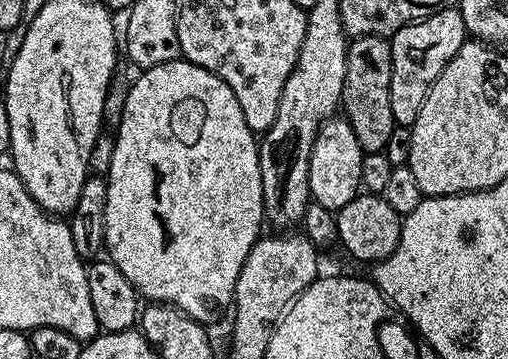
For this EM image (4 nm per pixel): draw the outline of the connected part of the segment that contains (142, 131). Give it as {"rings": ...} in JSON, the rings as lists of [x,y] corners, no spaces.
{"rings":[[[176,60],[157,64],[153,68],[142,71],[140,78],[127,90],[127,99],[123,102],[123,115],[119,118],[119,130],[115,134],[113,148],[113,164],[105,175],[108,188],[108,199],[105,200],[104,240],[105,254],[133,284],[140,296],[148,303],[165,302],[182,310],[193,321],[210,324],[223,309],[230,307],[235,300],[237,276],[241,276],[241,264],[245,264],[245,256],[253,248],[253,244],[261,237],[263,222],[265,226],[265,207],[263,205],[263,185],[261,184],[261,164],[259,163],[259,142],[256,131],[245,124],[245,112],[241,112],[241,104],[237,104],[237,96],[233,96],[233,88],[225,84],[213,72],[201,68],[186,60]]]}

